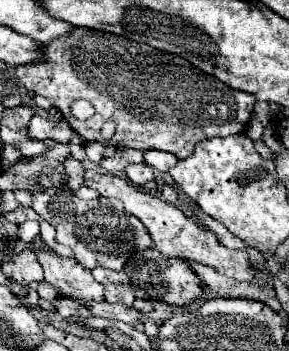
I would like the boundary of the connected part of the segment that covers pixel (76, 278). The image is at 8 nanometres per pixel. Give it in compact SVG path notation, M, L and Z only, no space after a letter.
M36 242L28 244L36 254L40 266L44 268L44 278L64 296L86 304L88 300L104 300L102 284L98 284L90 270L80 266L76 258L62 258L54 250L50 250L44 242L36 246Z

